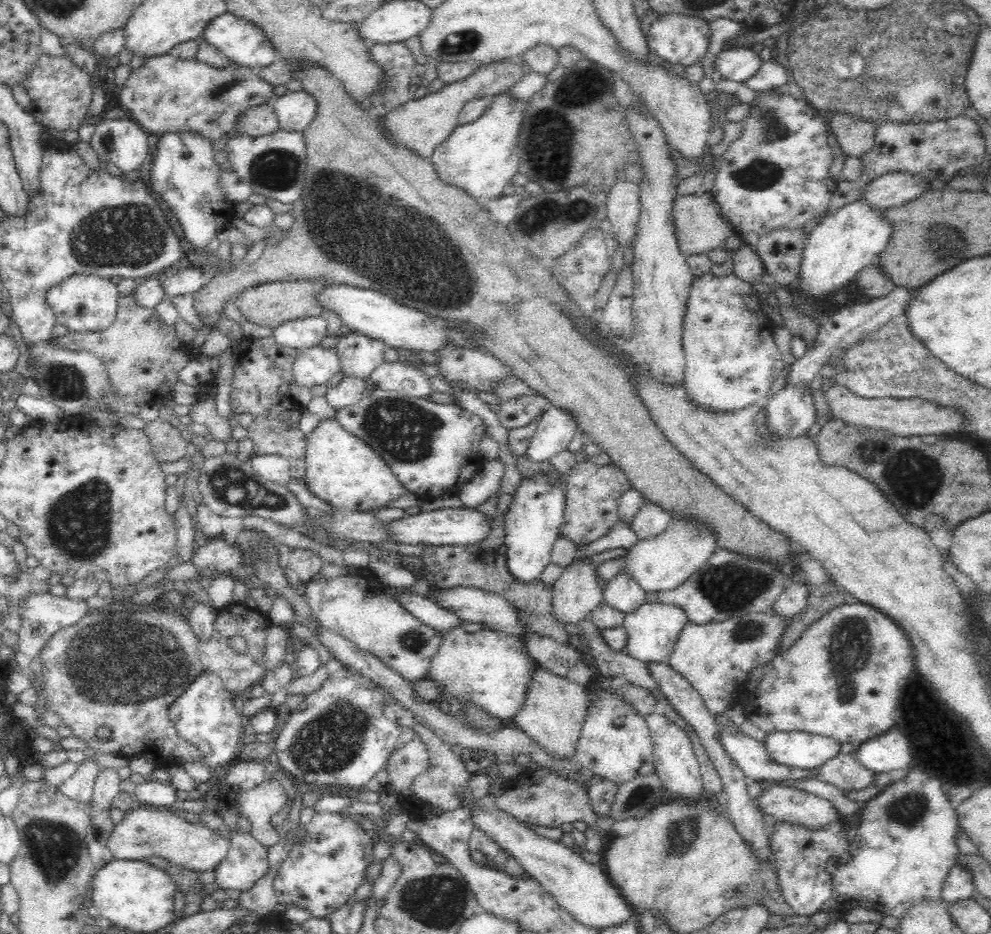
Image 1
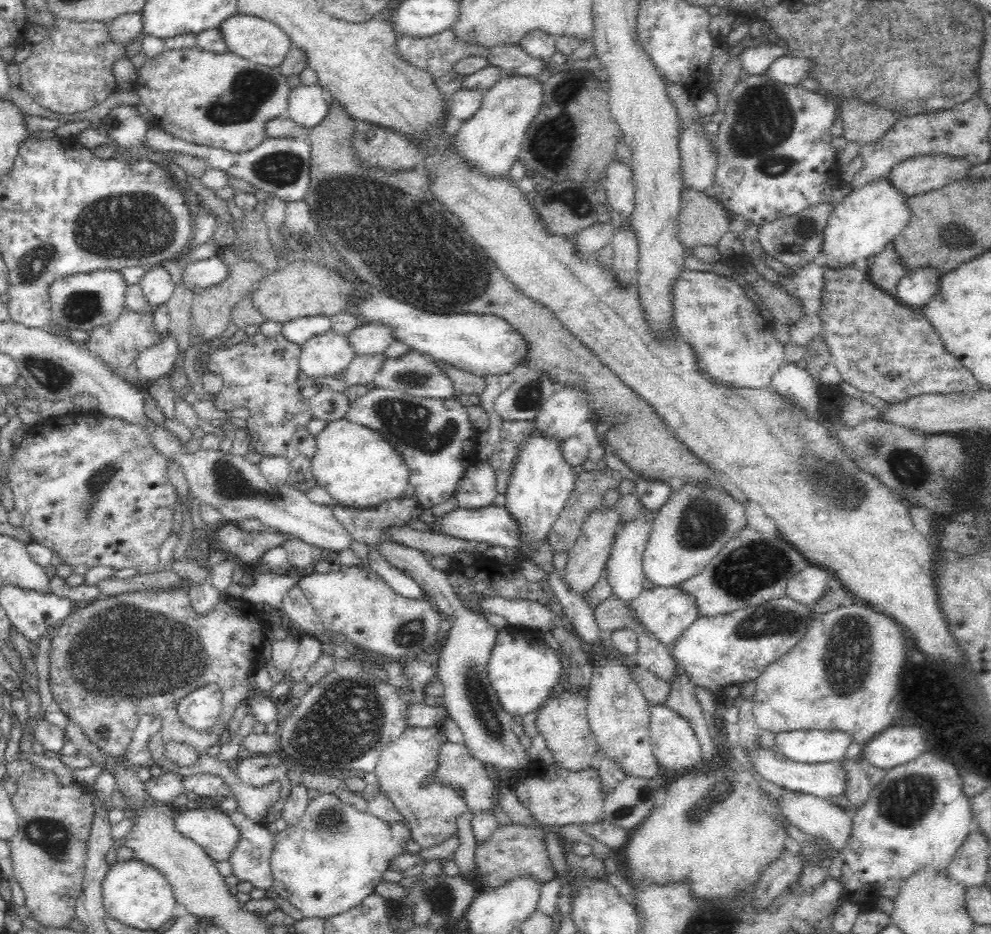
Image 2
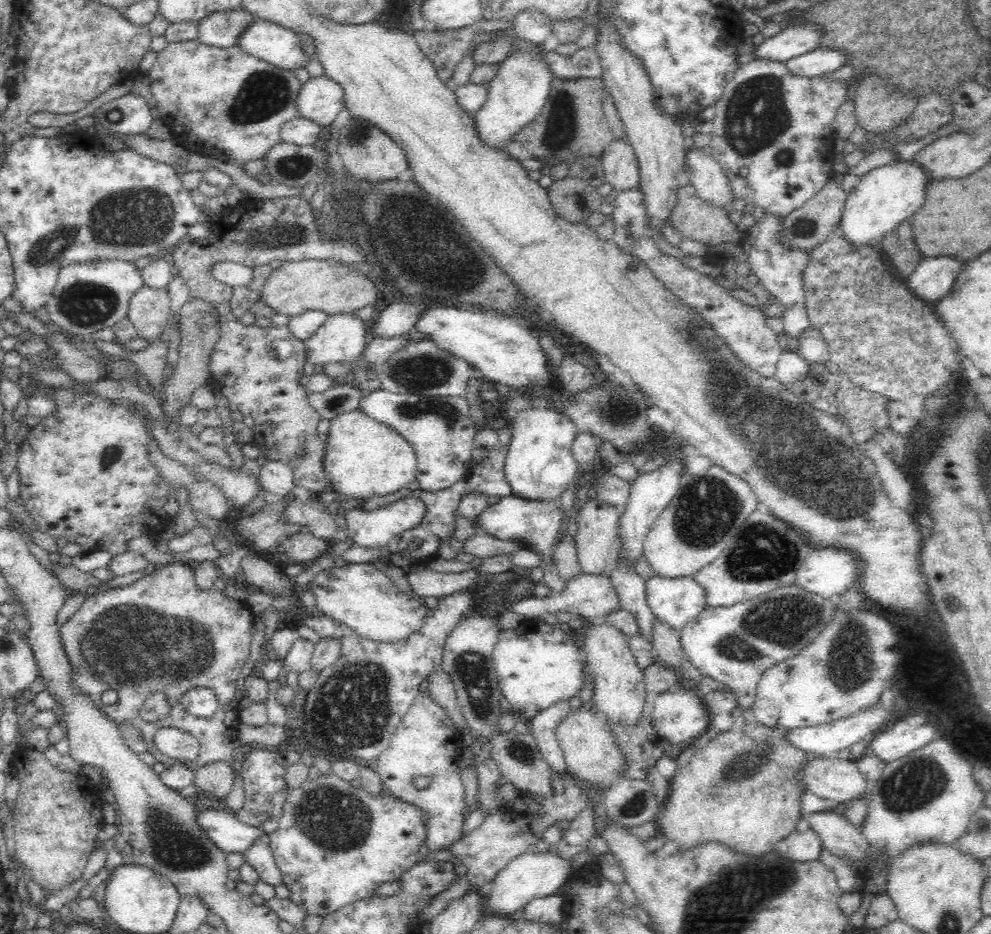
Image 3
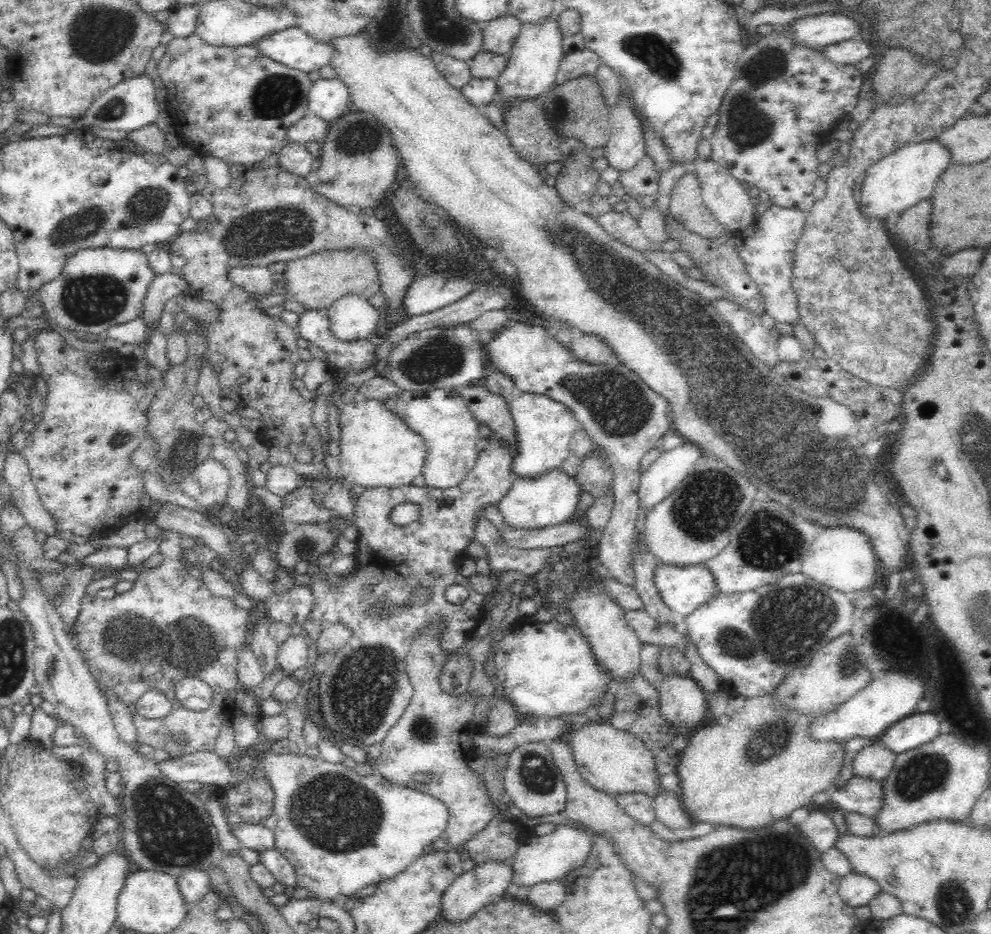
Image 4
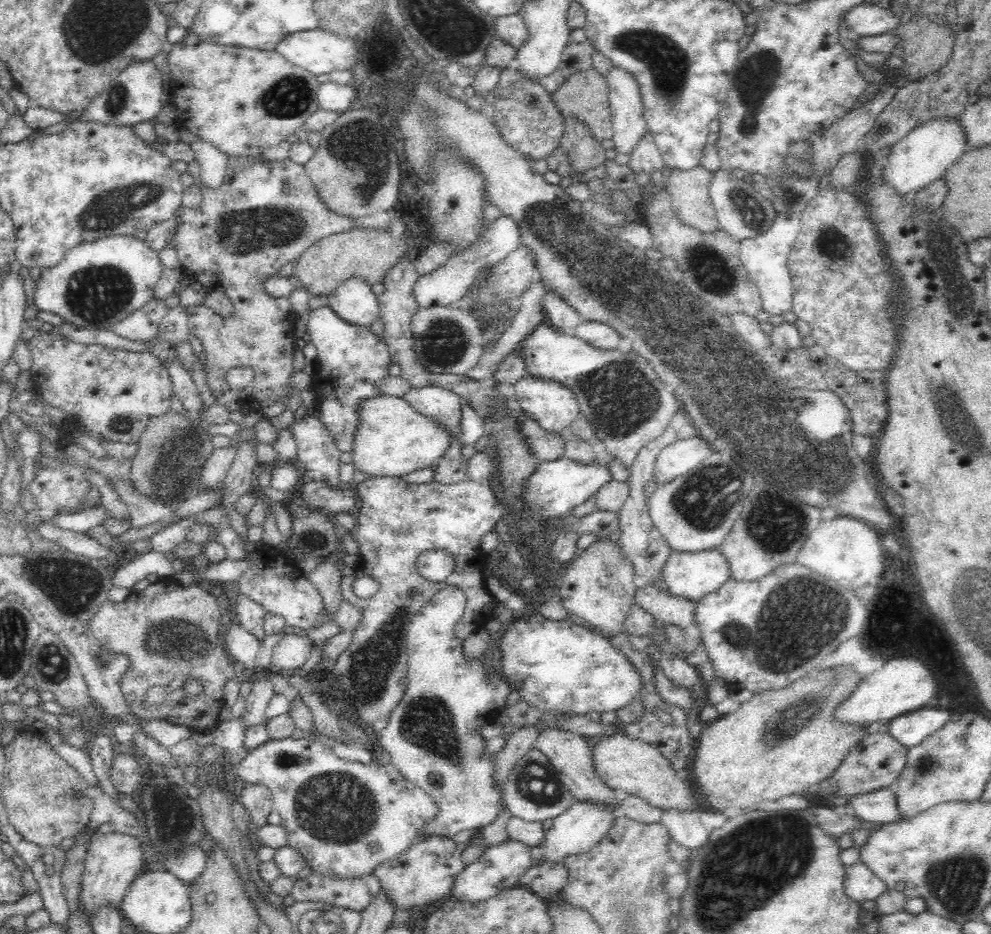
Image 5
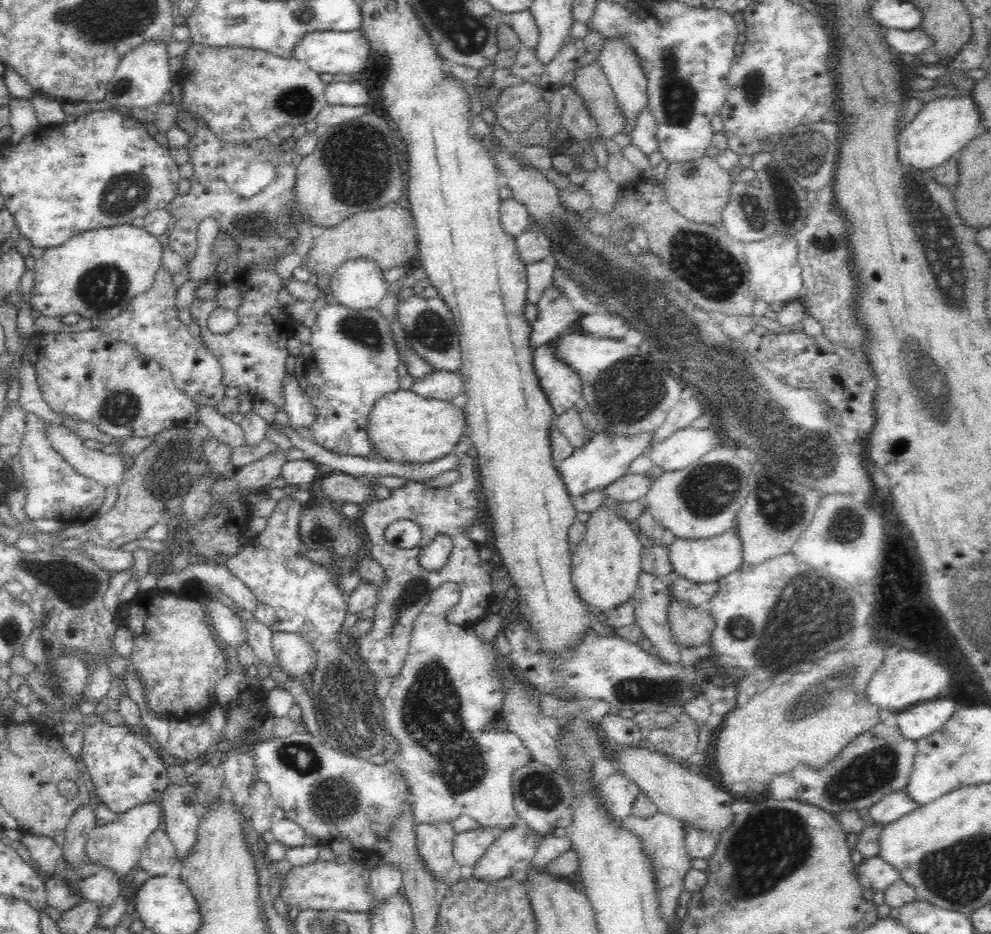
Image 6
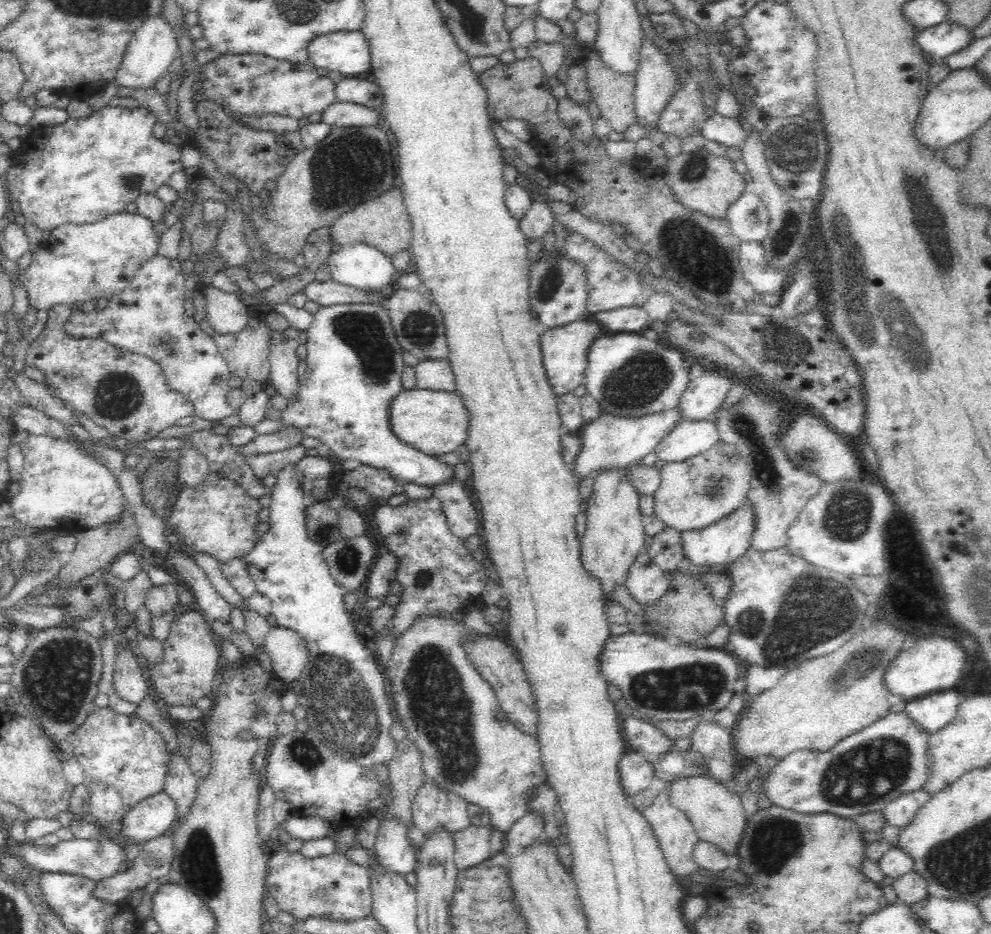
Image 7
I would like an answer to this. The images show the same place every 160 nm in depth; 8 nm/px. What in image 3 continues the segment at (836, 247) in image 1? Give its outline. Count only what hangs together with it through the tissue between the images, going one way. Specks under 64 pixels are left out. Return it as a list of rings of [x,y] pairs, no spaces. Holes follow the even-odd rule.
[[[902,162],[876,167],[864,176],[848,193],[844,212],[838,222],[842,237],[852,245],[867,245],[872,240],[880,241],[892,233],[924,204],[924,188],[931,177],[918,163]]]

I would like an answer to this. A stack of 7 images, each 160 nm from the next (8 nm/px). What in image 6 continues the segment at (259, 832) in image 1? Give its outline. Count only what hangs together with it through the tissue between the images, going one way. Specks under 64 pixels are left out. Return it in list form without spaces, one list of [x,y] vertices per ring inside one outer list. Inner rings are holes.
[[[156,587],[154,590],[140,590],[128,602],[120,601],[112,615],[116,626],[125,627],[132,634],[133,645],[128,659],[131,671],[135,671],[139,677],[150,712],[161,712],[172,718],[188,721],[198,717],[198,714],[207,716],[208,710],[216,703],[216,684],[228,674],[228,659],[204,607],[202,599],[187,599],[184,592],[174,593]]]

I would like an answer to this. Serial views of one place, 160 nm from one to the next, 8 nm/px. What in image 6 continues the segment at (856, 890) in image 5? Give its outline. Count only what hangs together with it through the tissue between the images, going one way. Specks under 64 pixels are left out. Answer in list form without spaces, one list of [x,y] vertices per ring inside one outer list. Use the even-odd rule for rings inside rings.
[[[880,855],[865,858],[858,865],[857,878],[863,890],[872,889],[883,892],[888,886],[900,879],[899,873],[893,866],[883,862]]]

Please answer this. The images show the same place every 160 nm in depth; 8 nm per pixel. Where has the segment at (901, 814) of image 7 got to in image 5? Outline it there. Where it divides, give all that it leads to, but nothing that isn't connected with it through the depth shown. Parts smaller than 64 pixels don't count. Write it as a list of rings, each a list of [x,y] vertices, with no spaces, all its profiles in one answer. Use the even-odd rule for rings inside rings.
[[[896,783],[878,788],[866,794],[856,794],[847,800],[847,807],[852,814],[866,822],[890,824],[900,821],[900,813],[896,809]]]

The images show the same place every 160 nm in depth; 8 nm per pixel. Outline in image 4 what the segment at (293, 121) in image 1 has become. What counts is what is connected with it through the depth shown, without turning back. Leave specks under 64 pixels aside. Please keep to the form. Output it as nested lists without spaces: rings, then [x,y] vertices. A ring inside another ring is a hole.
[[[336,77],[320,78],[313,82],[307,99],[308,114],[328,122],[341,117],[351,108],[348,87]]]

